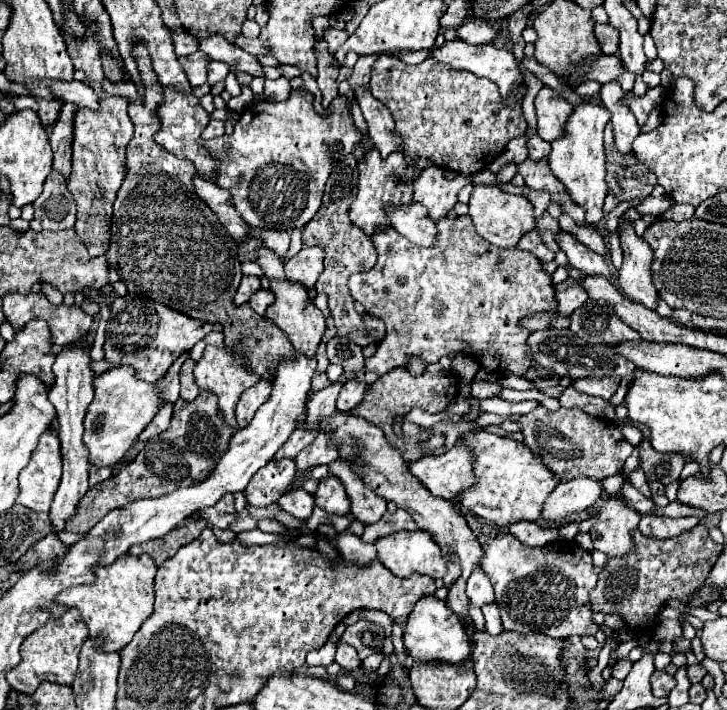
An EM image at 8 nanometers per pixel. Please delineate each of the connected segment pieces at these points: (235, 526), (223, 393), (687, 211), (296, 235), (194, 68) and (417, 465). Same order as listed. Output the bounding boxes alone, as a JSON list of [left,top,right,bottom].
[[230,504,257,534],[195,338,261,430],[661,204,693,222],[281,230,303,263],[179,50,209,86],[409,444,473,500]]

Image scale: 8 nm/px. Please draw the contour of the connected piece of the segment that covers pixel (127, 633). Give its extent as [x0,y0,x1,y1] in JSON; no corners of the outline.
[57,554,157,652]

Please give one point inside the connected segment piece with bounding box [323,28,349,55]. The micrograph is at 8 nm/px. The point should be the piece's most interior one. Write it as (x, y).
(334, 38)

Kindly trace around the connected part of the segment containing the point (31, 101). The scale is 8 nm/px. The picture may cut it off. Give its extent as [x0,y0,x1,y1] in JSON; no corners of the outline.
[9,93,38,112]

